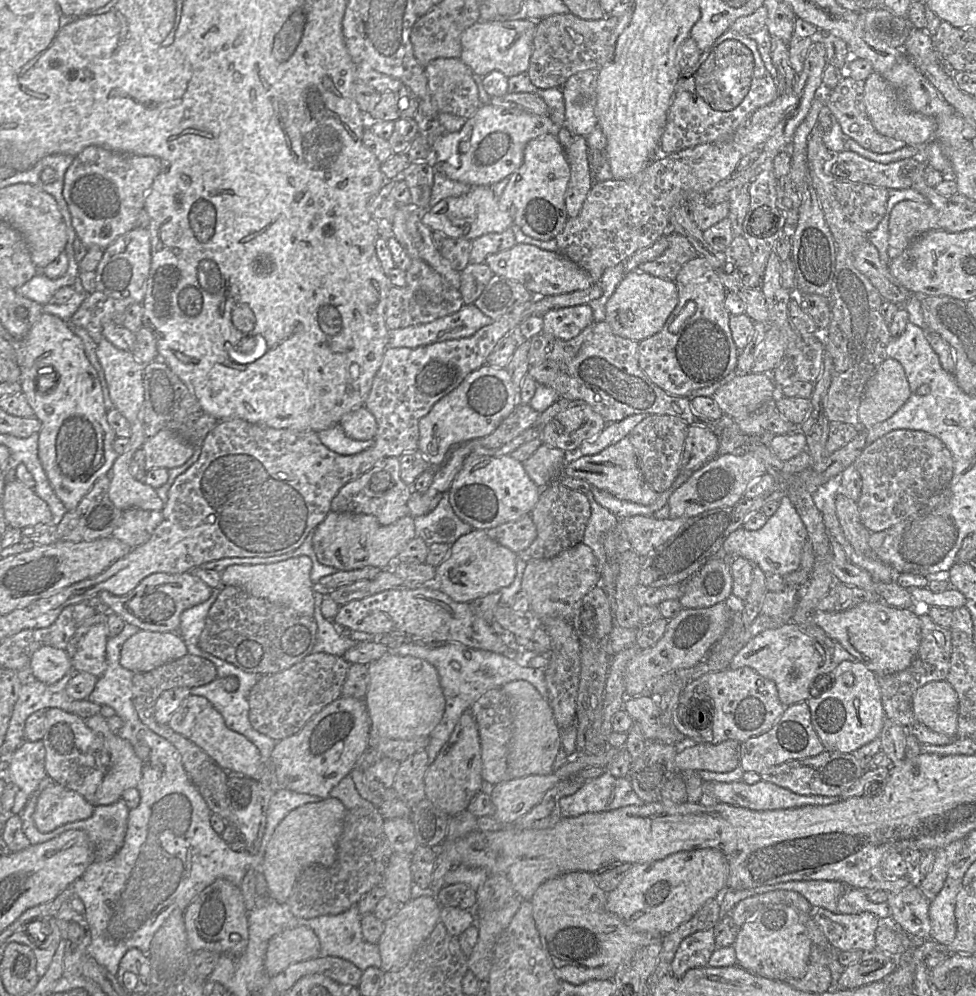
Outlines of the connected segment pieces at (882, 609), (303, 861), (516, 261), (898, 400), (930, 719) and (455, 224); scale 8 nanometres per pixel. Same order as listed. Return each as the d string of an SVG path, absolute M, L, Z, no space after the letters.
M863 602L840 612L816 611L814 622L875 674L891 674L908 668L916 657L921 642L921 622L918 612L914 609L895 608L884 602Z
M325 798L300 806L287 814L276 827L268 842L260 871L263 873L268 895L283 904L289 898L301 872L310 865L330 867L336 861L337 844L348 810L337 798Z
M515 244L508 250L486 257L485 264L498 276L519 282L535 296L552 296L589 288L594 281L575 262L558 252L542 250L530 244Z
M888 357L866 383L859 420L866 428L890 418L910 397L910 386L901 363Z
M947 680L931 681L918 688L913 696L913 712L918 724L950 738L958 737L958 698Z
M491 186L472 187L464 195L445 198L425 210L422 222L432 231L442 232L447 237L470 241L489 233L502 233L514 223L512 216L499 208L498 199Z

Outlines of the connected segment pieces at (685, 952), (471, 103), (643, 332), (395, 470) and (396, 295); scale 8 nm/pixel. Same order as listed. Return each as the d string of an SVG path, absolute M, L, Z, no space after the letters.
M713 929L694 932L680 943L671 962L670 973L680 978L691 968L708 965L716 948Z
M437 58L424 71L431 101L438 113L450 113L468 119L482 105L473 72L460 59Z
M633 270L623 277L606 302L605 321L616 335L640 342L661 331L677 303L678 293L674 281Z
M388 457L358 478L346 483L331 501L330 510L373 515L380 524L389 525L409 515L407 502L411 493L412 485L407 485L400 478L399 457Z
M412 259L406 271L403 287L391 286L388 291L385 311L387 328L395 330L407 326L432 322L457 312L464 305L461 293L434 271L423 259Z

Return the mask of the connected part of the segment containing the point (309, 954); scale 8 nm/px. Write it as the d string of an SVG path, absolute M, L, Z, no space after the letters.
M299 926L272 937L265 955L265 971L274 977L291 964L319 957L320 942L311 928Z

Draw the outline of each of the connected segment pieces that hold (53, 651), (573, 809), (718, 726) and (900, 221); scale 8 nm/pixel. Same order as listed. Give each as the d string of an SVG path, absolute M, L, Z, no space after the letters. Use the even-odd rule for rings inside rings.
M43 646L32 655L31 670L37 681L52 685L73 668L66 650Z
M607 771L585 781L577 792L561 798L559 803L563 818L645 804L634 792L628 777L616 778Z
M747 666L727 668L706 673L686 685L673 713L673 725L690 743L715 745L726 740L743 743L770 730L781 718L785 708L772 680ZM700 711L711 711L711 719L705 721L705 716Z
M904 200L894 206L890 214L888 254L893 259L899 256L916 238L929 230L939 229L937 210L930 203Z

